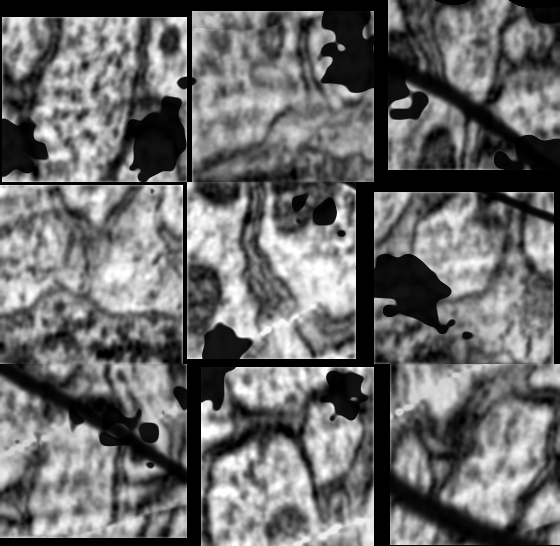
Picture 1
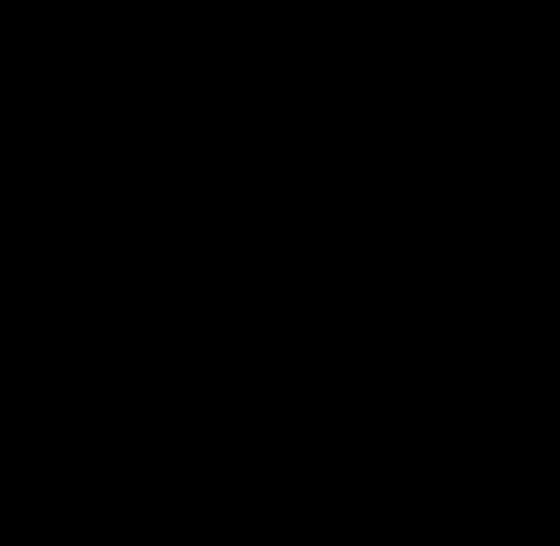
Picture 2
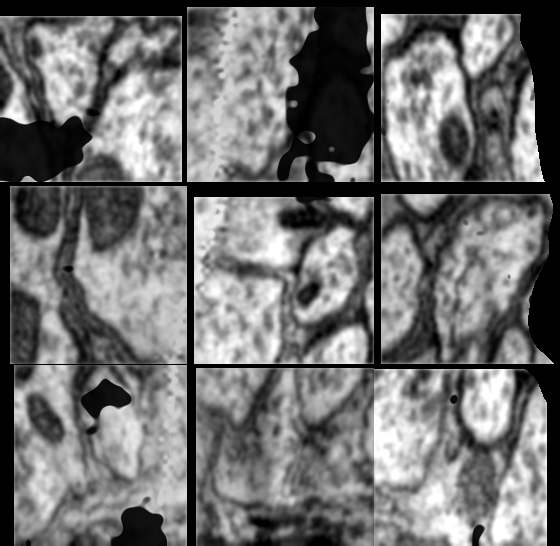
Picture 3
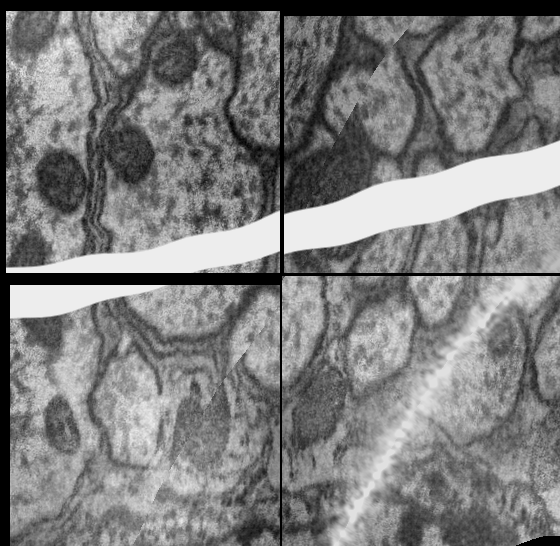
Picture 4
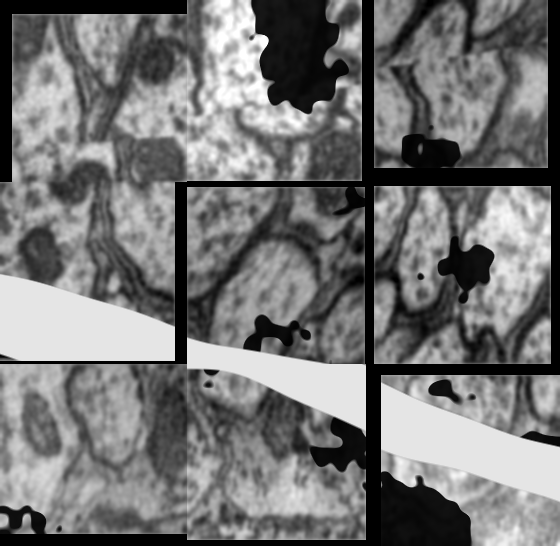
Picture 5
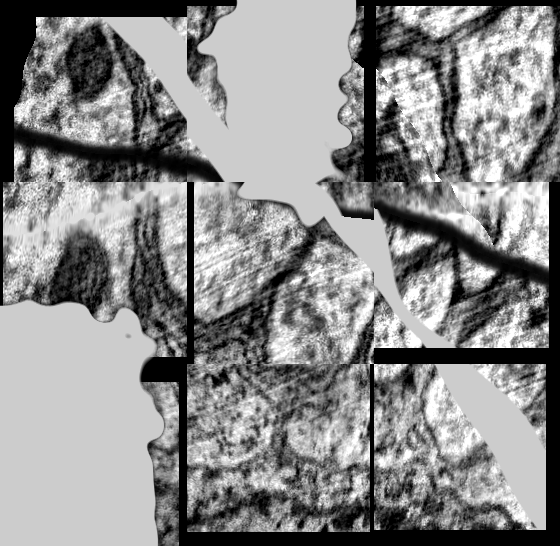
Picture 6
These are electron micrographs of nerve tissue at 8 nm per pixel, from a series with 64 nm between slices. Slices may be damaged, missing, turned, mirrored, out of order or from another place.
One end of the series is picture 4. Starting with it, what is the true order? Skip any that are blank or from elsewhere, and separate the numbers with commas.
4, 5, 6, 3, 1

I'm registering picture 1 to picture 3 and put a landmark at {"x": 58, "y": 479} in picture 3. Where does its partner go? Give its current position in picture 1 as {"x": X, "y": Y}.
{"x": 266, "y": 92}

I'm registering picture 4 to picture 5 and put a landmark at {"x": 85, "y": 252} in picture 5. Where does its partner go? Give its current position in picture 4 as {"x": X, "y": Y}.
{"x": 94, "y": 317}

